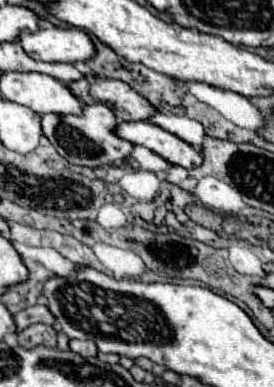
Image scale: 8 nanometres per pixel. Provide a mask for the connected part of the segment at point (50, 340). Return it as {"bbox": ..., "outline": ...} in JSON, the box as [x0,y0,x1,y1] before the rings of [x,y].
{"bbox":[17,324,57,348],"outline":[[[31,324],[25,330],[21,330],[17,334],[17,338],[19,338],[19,344],[23,348],[33,348],[39,344],[49,346],[49,348],[57,346],[57,330],[53,326],[47,326],[47,324]]]}

